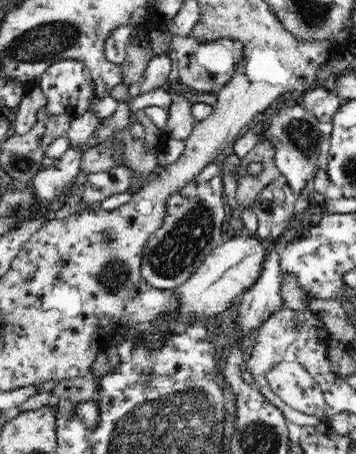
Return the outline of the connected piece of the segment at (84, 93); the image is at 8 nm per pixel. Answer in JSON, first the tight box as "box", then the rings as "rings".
{"box":[38,60,94,119],"rings":[[[61,60],[43,72],[38,86],[46,97],[46,114],[66,114],[73,119],[89,107],[94,83],[91,72],[79,60]]]}

